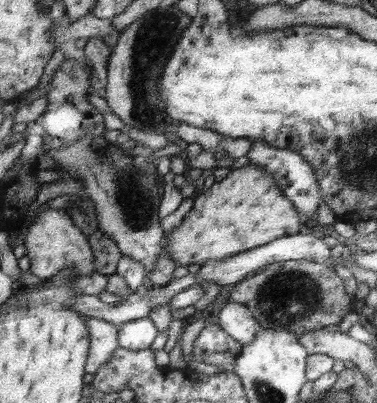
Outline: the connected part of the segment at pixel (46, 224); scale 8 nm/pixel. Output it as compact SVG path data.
M44 208L37 218L29 221L23 244L26 256L30 258L30 272L41 279L58 275L58 271L66 270L66 267L72 267L78 276L90 275L97 270L97 258L89 238L72 222L65 209Z

